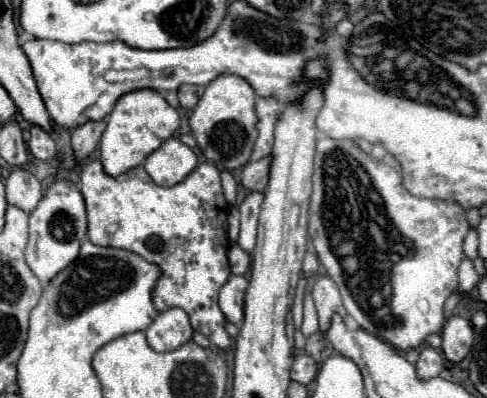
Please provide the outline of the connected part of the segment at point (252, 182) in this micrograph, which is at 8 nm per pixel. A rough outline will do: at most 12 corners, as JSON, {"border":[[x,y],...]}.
{"border":[[271,155],[243,167],[241,183],[265,191]]}

